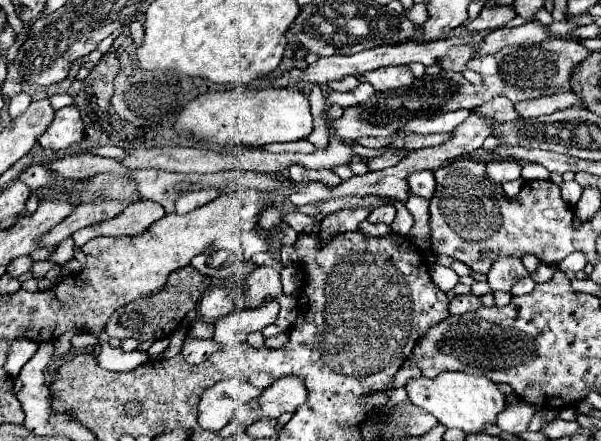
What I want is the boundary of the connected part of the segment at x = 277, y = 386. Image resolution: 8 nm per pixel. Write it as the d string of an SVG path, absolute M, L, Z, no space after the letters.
M284 376L262 392L262 418L278 418L282 412L294 412L300 404L306 402L306 396L308 390L304 378Z

